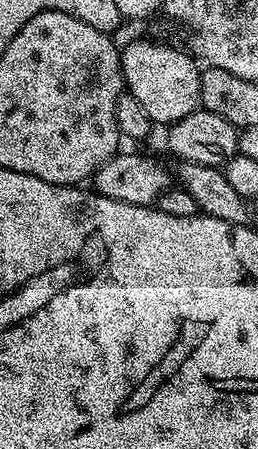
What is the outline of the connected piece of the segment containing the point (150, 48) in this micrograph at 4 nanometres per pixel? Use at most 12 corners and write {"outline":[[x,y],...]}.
{"outline":[[140,38],[120,50],[127,93],[153,124],[200,106],[197,59]]}

